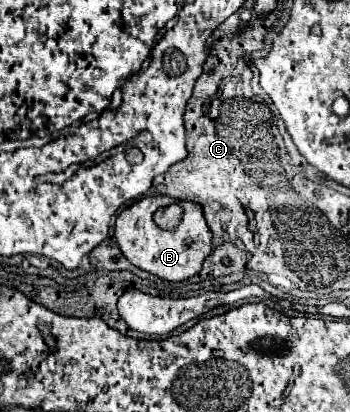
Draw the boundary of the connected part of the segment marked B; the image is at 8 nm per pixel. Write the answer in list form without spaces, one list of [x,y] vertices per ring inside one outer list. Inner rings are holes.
[[[146,196],[140,202],[134,202],[132,206],[124,208],[116,218],[116,240],[122,250],[122,254],[138,268],[168,280],[168,282],[180,282],[200,272],[204,258],[210,254],[212,238],[210,230],[206,226],[202,206],[188,200],[176,200],[176,198],[164,198],[164,196]],[[164,202],[178,202],[184,210],[182,222],[174,230],[160,230],[152,214],[164,206]]]

